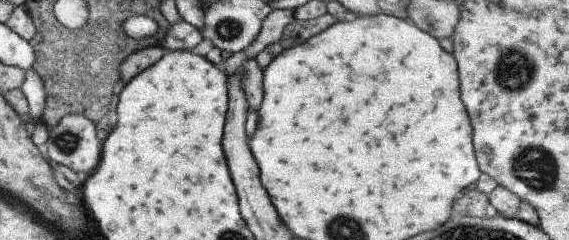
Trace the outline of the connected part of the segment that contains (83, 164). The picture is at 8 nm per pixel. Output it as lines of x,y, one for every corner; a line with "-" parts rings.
68,114
49,132
49,158
74,172
90,172
98,168
103,143
98,138
96,124
87,116

